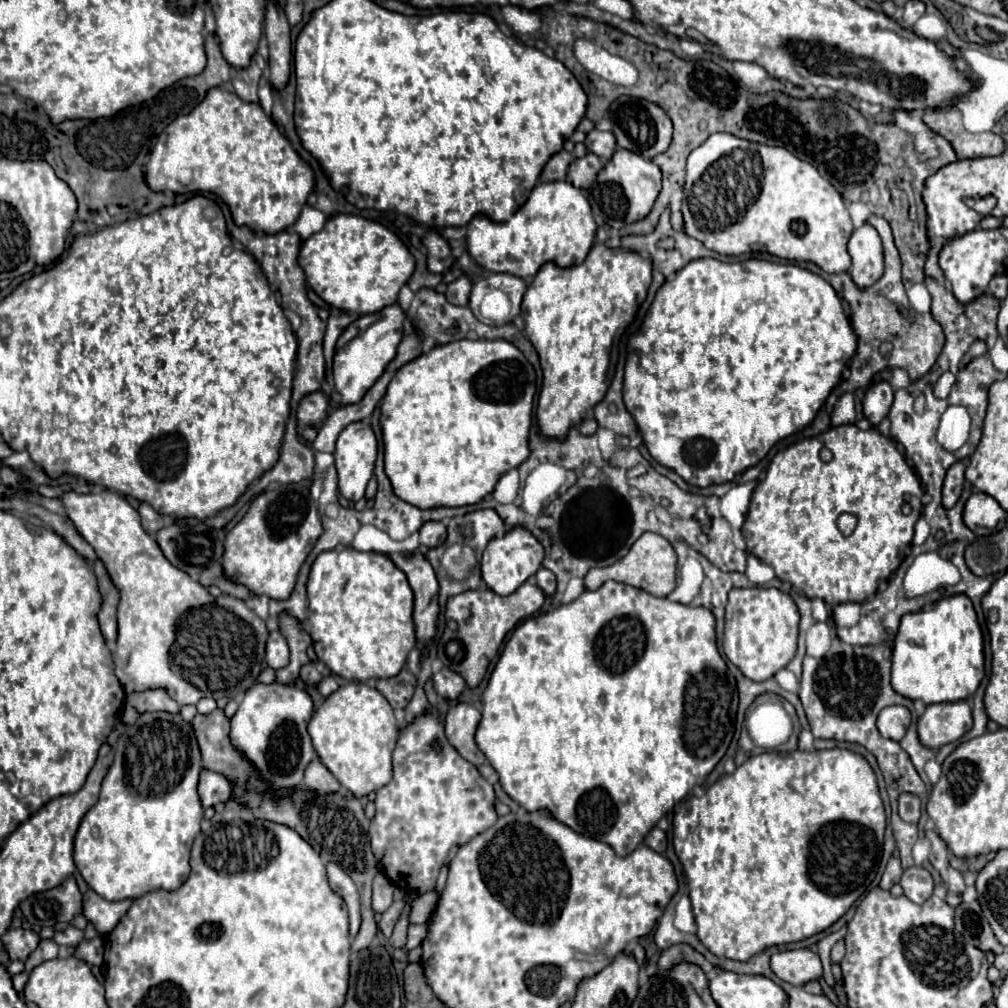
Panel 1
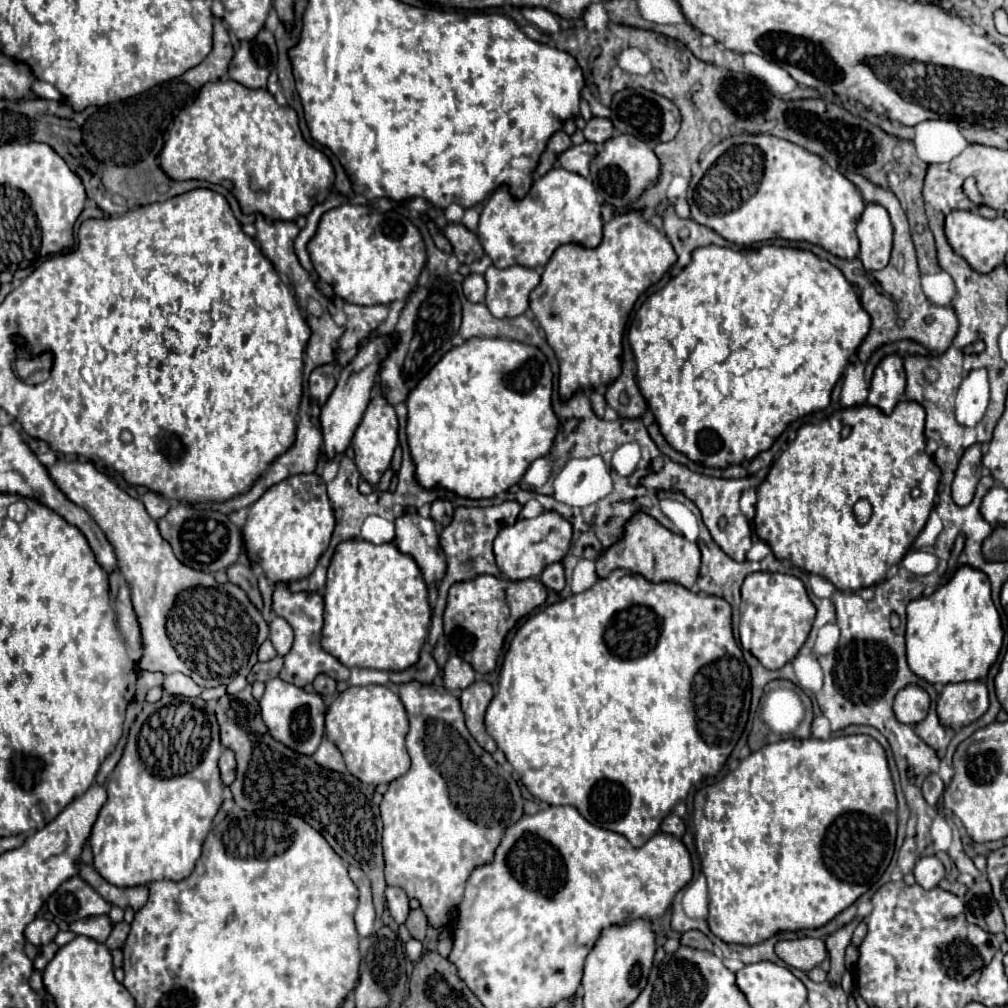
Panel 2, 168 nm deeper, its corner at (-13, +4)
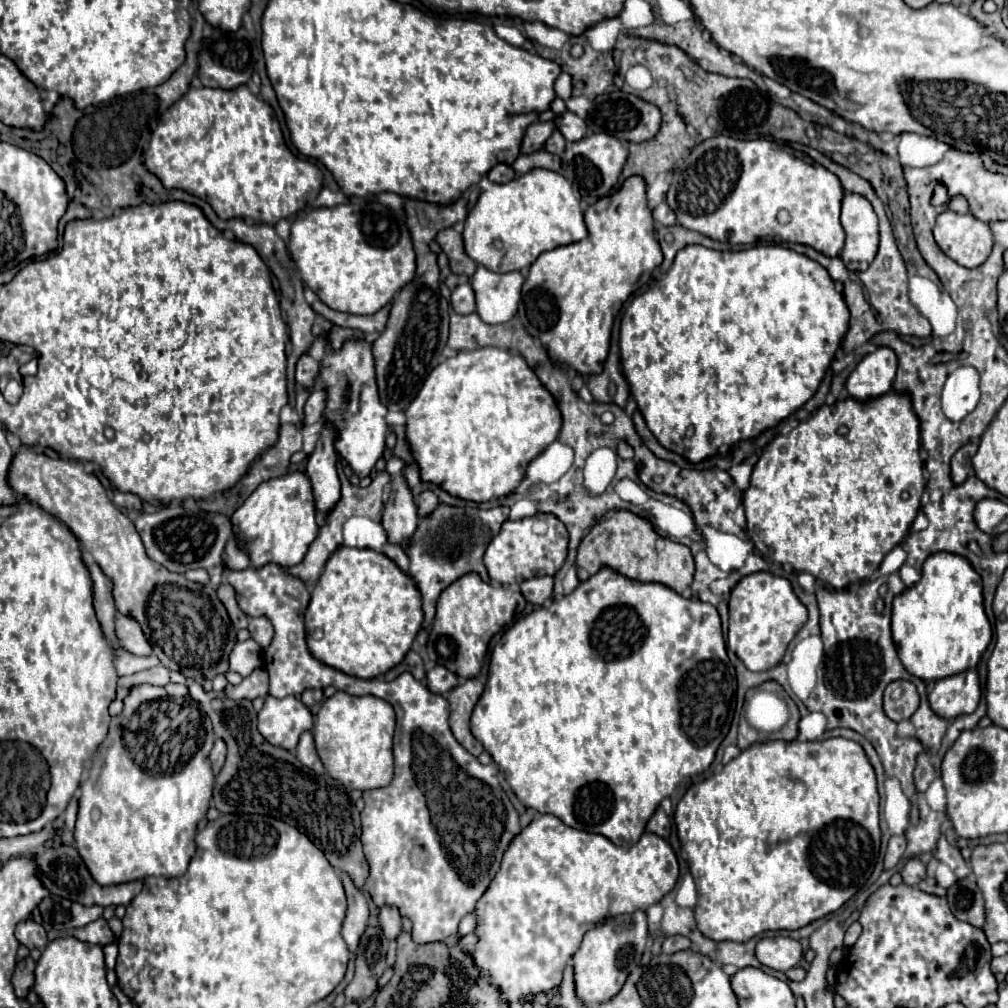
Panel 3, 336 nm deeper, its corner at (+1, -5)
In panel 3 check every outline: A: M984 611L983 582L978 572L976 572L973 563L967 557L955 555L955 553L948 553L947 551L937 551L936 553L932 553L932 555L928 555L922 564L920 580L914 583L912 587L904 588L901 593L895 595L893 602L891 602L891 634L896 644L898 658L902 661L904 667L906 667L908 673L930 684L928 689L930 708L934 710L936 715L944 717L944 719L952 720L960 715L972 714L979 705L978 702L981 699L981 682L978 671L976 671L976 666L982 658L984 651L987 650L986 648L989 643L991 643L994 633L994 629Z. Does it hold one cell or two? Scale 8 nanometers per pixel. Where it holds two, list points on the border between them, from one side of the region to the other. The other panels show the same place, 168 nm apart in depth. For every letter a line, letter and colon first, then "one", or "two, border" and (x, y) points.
A: two, border (975, 668), (967, 668), (948, 676), (940, 677), (929, 683)

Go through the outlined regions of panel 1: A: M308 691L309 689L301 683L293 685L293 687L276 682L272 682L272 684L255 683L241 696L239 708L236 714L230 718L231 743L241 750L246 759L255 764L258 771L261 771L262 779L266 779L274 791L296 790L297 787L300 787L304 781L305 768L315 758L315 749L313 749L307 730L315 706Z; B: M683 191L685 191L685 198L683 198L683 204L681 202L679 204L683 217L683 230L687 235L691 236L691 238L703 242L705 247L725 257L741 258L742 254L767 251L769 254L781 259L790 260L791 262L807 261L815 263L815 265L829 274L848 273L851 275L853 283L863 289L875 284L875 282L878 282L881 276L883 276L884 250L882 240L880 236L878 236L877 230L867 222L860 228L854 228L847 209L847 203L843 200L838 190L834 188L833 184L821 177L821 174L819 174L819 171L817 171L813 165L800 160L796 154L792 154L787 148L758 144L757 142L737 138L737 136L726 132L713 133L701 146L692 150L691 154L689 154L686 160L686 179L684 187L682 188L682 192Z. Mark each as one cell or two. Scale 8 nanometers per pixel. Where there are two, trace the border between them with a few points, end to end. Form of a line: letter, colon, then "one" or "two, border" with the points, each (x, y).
A: one
B: two, border (854, 228), (846, 242), (846, 249), (851, 258), (848, 272)

